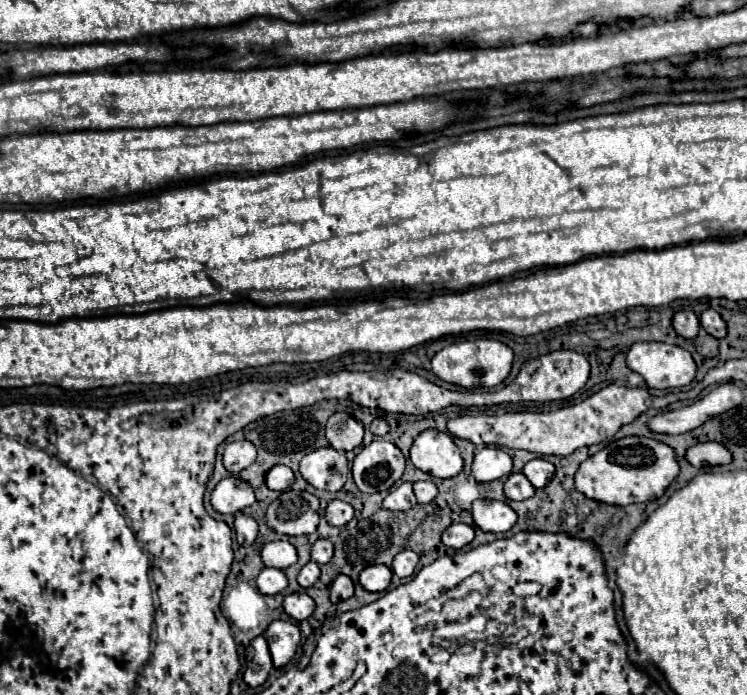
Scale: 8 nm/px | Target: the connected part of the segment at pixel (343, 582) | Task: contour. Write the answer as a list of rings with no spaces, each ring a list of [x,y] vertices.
[[[338,575],[334,579],[334,583],[330,585],[330,601],[332,603],[340,603],[344,599],[350,599],[354,595],[354,583],[350,577]]]

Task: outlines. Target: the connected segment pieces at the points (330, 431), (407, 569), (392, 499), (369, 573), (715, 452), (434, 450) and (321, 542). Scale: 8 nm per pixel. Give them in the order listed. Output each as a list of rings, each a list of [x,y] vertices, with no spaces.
[[[334,413],[326,423],[326,439],[336,451],[352,451],[362,443],[364,427],[348,413]]]
[[[400,551],[396,557],[394,557],[394,561],[392,561],[392,571],[398,575],[398,577],[410,577],[412,573],[414,573],[414,569],[416,569],[416,565],[418,565],[418,555],[414,553],[414,551]]]
[[[402,483],[394,491],[390,491],[382,503],[390,511],[408,511],[416,505],[416,497],[412,491],[412,483]]]
[[[372,565],[360,573],[358,583],[366,591],[386,591],[392,579],[392,571],[386,565]]]
[[[708,441],[708,443],[694,445],[692,449],[686,449],[684,459],[690,465],[700,467],[700,469],[724,465],[724,463],[728,463],[728,449],[724,449],[724,445],[712,445],[712,441]]]
[[[436,429],[422,431],[414,439],[410,459],[420,471],[438,479],[450,479],[462,471],[462,457],[452,435]]]
[[[318,539],[312,545],[312,561],[316,561],[318,565],[328,563],[332,559],[332,555],[334,555],[334,545],[328,539]]]

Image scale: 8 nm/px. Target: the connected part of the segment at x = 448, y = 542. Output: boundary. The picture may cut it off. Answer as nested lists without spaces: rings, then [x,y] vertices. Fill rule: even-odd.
[[[454,523],[442,533],[442,543],[450,549],[462,549],[474,539],[474,529],[464,523]]]

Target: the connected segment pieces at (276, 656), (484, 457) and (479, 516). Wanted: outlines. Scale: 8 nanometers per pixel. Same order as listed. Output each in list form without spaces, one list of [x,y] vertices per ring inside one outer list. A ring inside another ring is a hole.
[[[272,621],[264,633],[264,639],[268,641],[274,667],[278,669],[294,657],[300,643],[300,629],[290,621]]]
[[[484,447],[476,451],[472,463],[472,475],[480,483],[490,483],[512,473],[512,459],[500,447]]]
[[[474,501],[472,503],[472,517],[476,527],[490,533],[506,533],[516,523],[516,513],[502,501]]]

